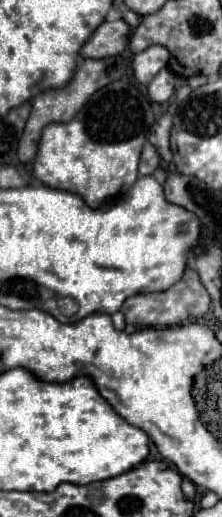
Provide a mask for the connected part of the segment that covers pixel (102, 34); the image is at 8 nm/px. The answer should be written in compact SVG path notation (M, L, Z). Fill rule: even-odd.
M122 19L112 21L112 23L102 23L96 29L96 33L92 33L90 41L80 49L80 55L90 57L90 59L120 55L126 49L128 33L130 33L130 27Z

